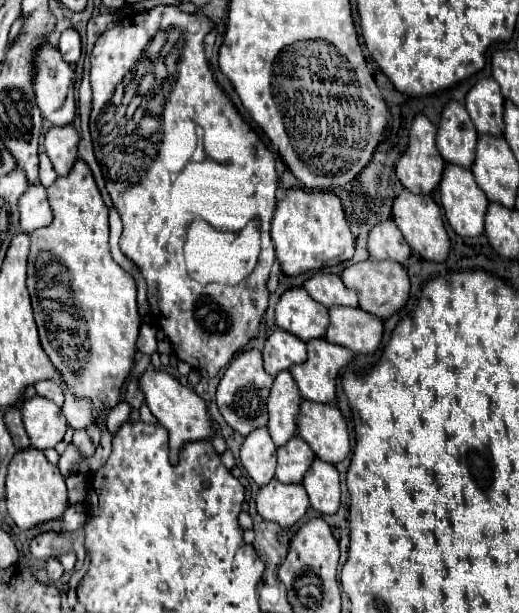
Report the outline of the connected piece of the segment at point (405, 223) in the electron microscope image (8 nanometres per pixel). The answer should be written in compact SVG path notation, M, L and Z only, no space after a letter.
M404 189L394 199L392 221L402 231L404 239L408 241L408 245L412 247L412 251L416 255L420 255L426 261L434 261L434 263L442 263L442 261L448 259L450 241L448 241L448 235L446 235L446 229L444 229L444 223L442 223L440 207L434 203L434 199L430 195L414 195L414 193Z

